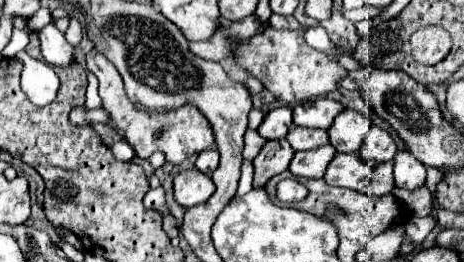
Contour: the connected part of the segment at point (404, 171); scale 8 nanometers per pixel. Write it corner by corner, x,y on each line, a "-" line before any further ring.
402,150
394,156
394,178
398,188
418,190
426,184
426,168
408,150

